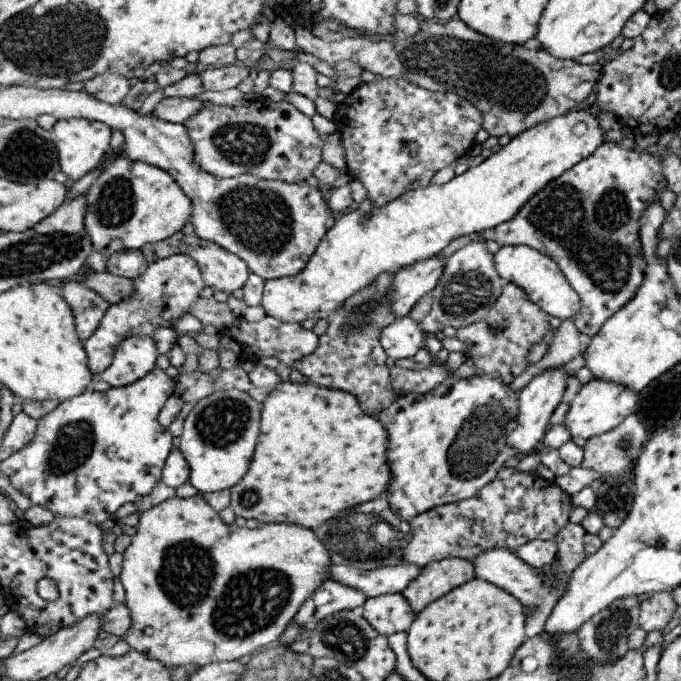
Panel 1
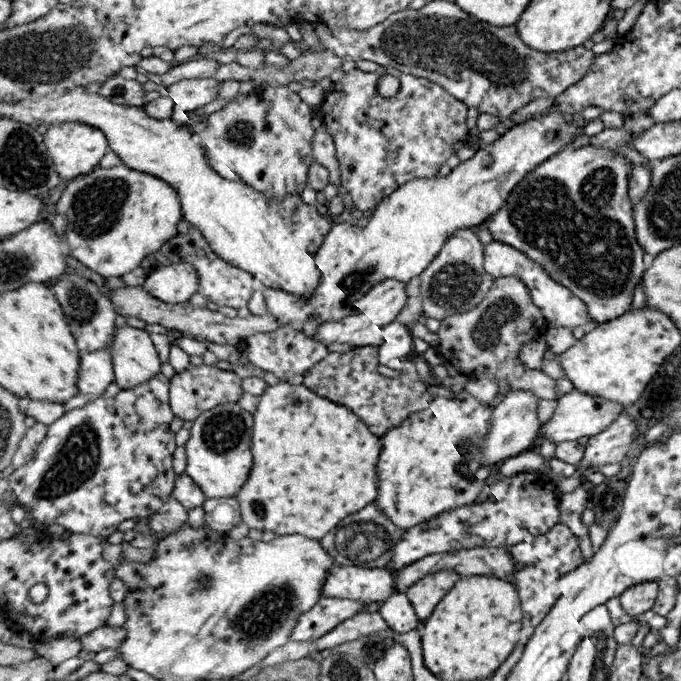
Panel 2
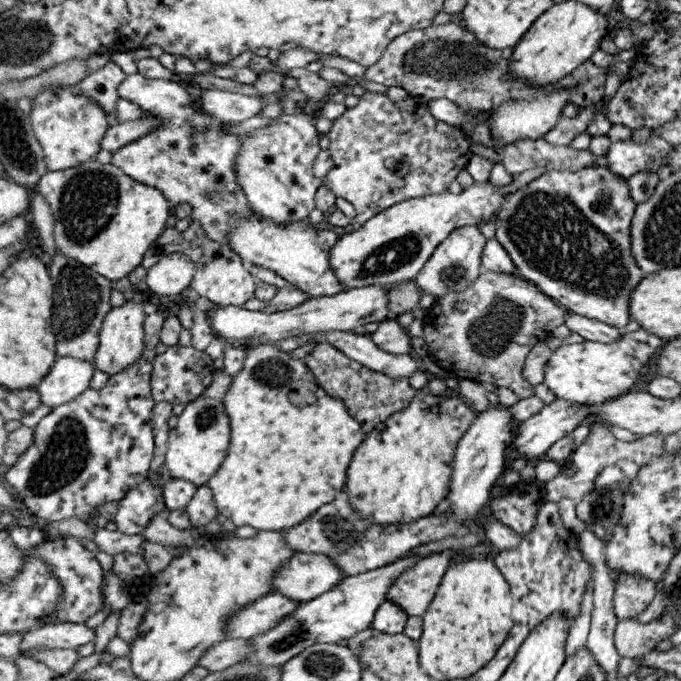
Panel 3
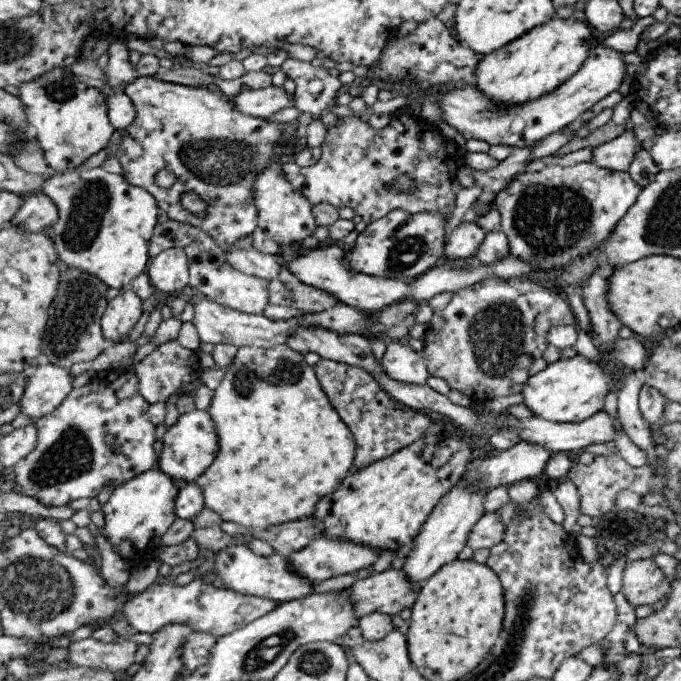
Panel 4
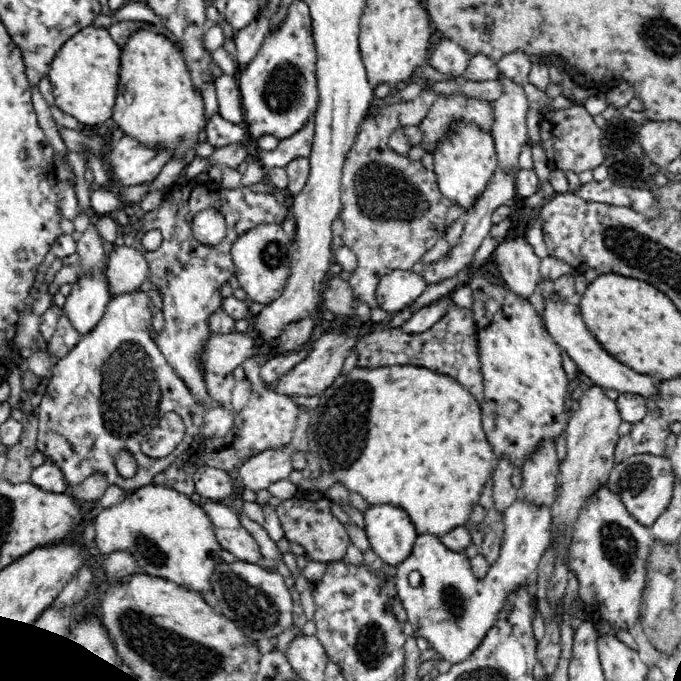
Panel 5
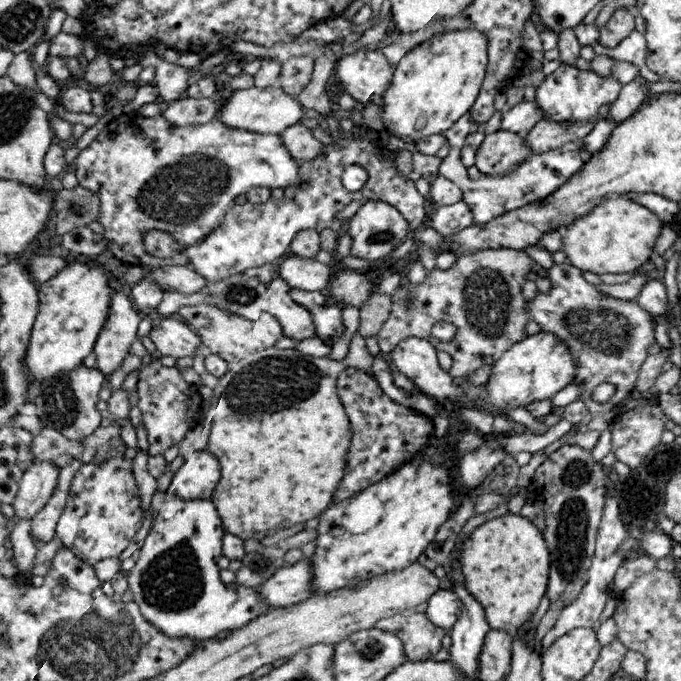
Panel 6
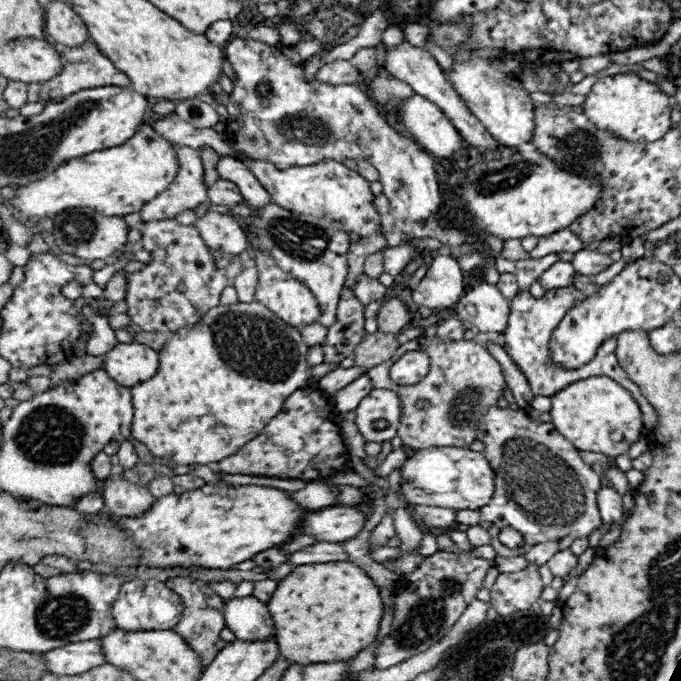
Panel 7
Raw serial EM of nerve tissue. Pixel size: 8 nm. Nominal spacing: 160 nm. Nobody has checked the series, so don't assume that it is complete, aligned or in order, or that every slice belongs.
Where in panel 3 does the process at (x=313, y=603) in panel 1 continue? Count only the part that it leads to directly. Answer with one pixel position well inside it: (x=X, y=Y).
(x=264, y=617)

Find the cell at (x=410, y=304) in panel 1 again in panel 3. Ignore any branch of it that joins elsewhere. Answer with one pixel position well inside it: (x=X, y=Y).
(x=353, y=308)

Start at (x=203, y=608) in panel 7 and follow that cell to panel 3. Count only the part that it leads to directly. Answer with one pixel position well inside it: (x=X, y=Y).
(x=393, y=657)

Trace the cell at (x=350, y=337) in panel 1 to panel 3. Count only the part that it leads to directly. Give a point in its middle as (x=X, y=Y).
(x=374, y=398)

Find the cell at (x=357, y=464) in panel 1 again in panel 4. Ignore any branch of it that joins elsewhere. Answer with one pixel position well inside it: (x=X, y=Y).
(x=283, y=448)

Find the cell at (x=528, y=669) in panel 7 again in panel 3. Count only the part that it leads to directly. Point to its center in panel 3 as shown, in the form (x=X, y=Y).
(x=632, y=595)

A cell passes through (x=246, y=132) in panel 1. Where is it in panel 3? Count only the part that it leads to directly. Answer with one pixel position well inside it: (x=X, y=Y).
(x=277, y=171)

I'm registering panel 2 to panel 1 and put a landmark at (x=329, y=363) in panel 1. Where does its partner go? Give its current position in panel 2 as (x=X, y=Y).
(x=331, y=373)

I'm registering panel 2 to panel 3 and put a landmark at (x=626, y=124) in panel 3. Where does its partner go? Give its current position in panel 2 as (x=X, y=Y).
(x=619, y=108)

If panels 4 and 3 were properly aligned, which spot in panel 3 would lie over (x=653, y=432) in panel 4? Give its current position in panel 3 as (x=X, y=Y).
(x=653, y=417)

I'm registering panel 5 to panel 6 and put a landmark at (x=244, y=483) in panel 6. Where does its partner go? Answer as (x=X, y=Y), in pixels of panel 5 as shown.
(x=417, y=498)

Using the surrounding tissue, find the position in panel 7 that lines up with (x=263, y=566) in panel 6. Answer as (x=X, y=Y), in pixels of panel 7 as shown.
(x=142, y=480)

